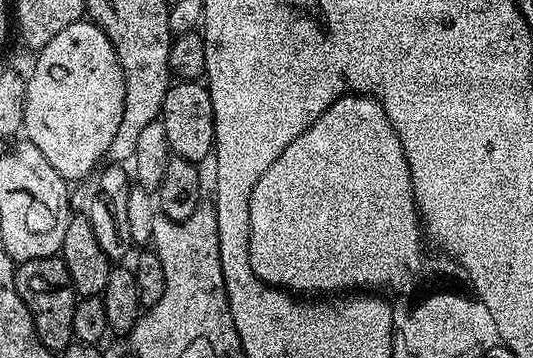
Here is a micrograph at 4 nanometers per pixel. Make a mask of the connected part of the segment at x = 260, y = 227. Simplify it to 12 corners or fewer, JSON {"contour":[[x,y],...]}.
{"contour":[[343,96],[253,185],[249,265],[300,296],[398,284],[410,162]]}

